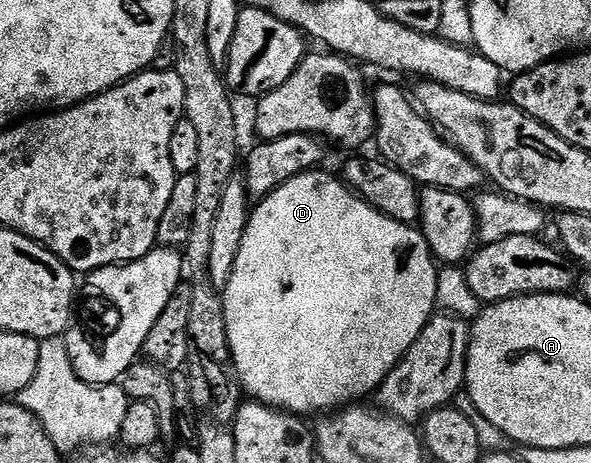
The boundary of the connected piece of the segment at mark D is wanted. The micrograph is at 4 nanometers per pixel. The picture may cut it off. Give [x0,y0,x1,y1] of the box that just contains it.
[223,169,438,417]

